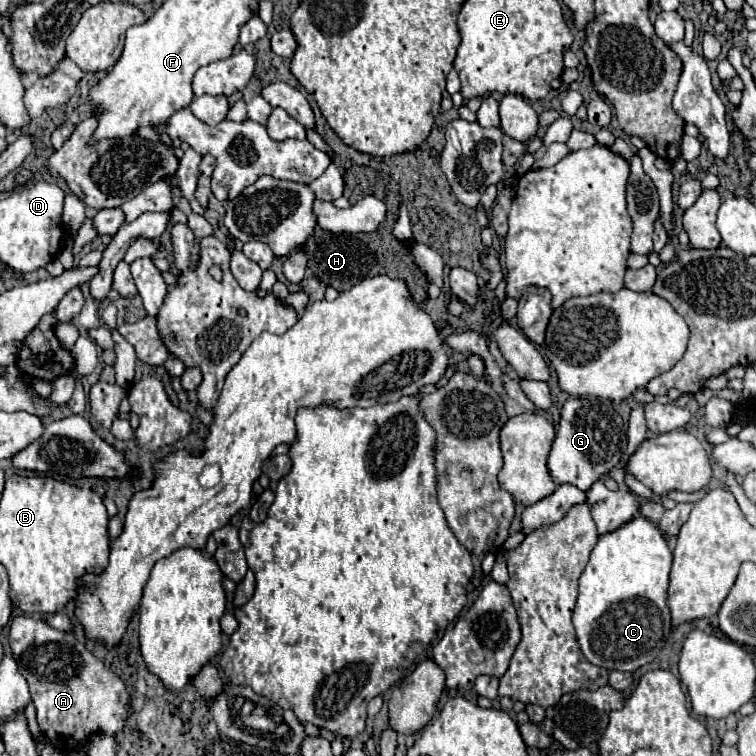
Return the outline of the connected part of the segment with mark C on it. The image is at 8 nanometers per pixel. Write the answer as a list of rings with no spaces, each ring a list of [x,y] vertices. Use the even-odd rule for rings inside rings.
[[[635,514],[629,522],[613,532],[599,536],[589,564],[579,578],[579,598],[573,610],[573,626],[585,658],[591,664],[609,670],[635,672],[649,664],[665,646],[665,628],[671,628],[671,614],[667,608],[667,586],[673,554],[667,546],[661,530],[641,514]]]

